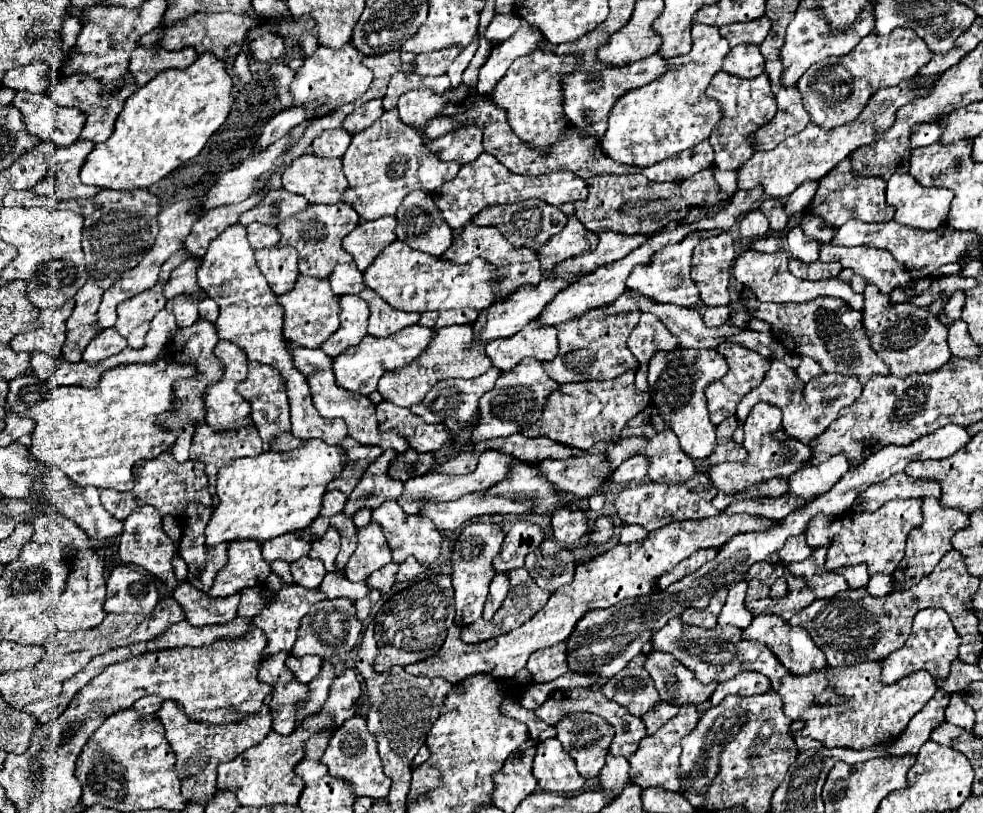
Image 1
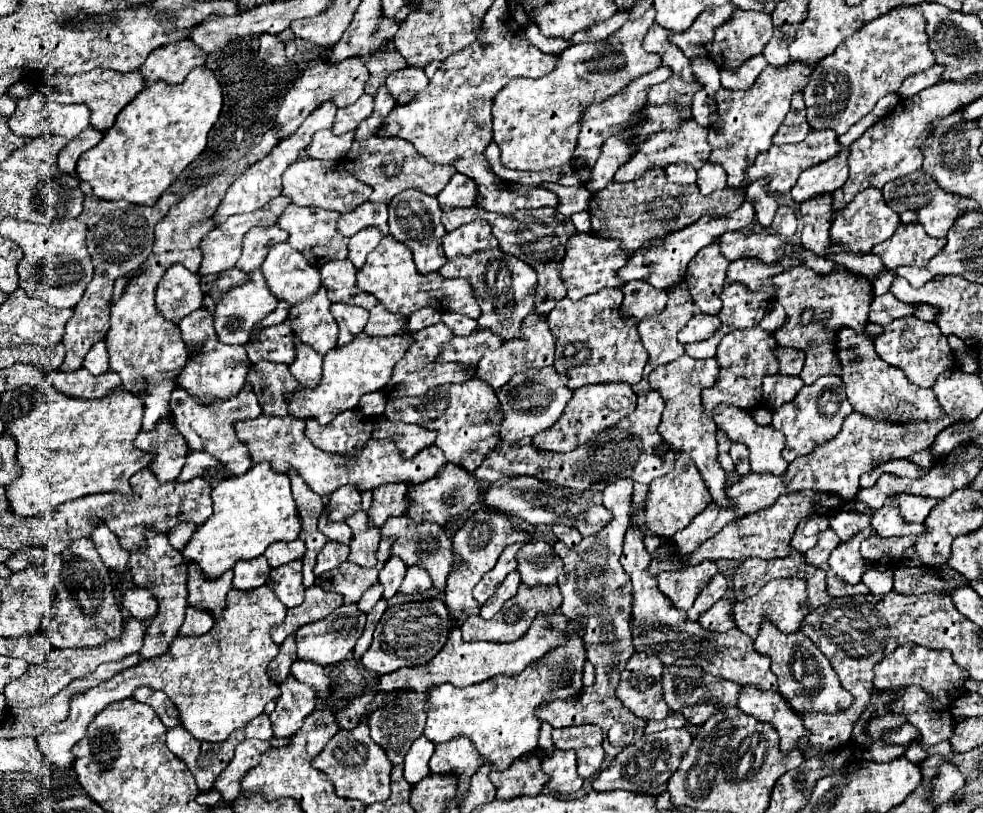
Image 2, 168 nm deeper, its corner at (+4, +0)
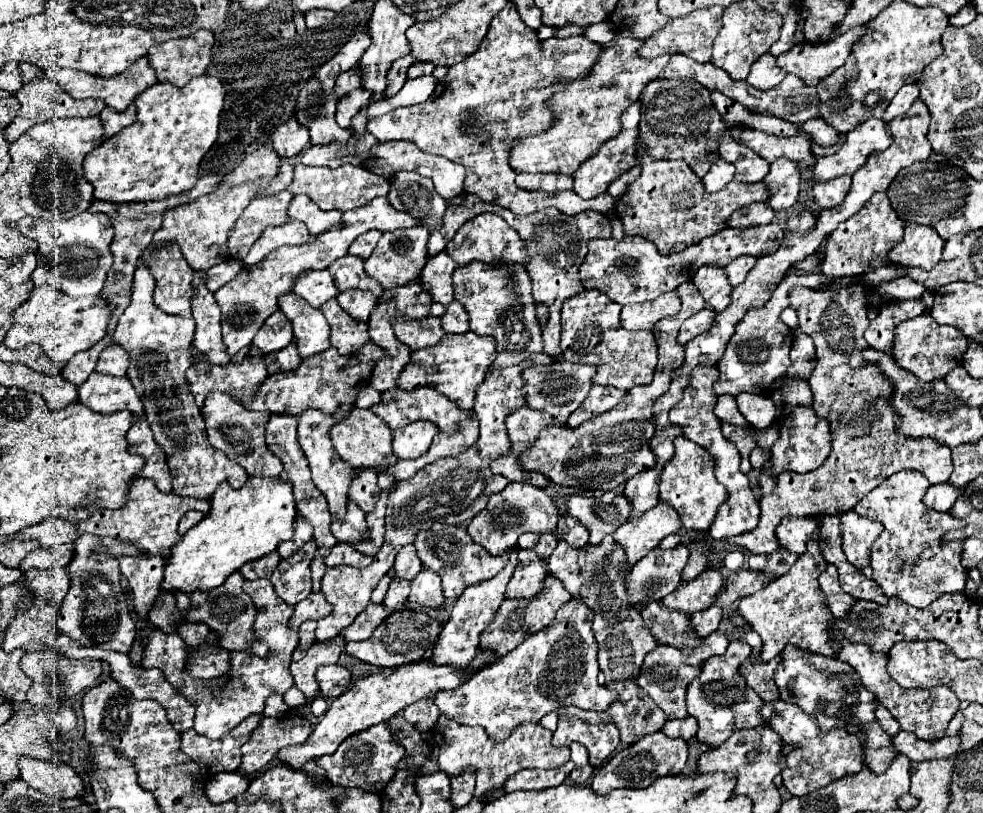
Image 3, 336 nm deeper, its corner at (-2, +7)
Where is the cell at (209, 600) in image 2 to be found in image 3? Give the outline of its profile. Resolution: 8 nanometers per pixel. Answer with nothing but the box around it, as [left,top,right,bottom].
[186,571,268,655]

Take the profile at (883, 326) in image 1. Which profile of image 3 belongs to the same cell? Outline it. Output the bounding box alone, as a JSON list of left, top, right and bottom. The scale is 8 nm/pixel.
[892,313,966,383]

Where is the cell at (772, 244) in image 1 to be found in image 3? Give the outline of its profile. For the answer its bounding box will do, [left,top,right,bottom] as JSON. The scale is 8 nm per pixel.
[578,223,784,305]

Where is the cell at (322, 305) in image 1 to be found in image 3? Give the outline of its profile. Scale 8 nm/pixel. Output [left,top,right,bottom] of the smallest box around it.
[320,299,370,355]

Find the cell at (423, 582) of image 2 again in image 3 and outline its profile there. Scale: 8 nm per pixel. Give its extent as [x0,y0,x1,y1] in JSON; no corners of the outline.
[410,569,444,607]

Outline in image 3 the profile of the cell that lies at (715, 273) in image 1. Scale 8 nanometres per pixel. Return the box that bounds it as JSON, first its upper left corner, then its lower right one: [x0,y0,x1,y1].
[692,267,732,311]

